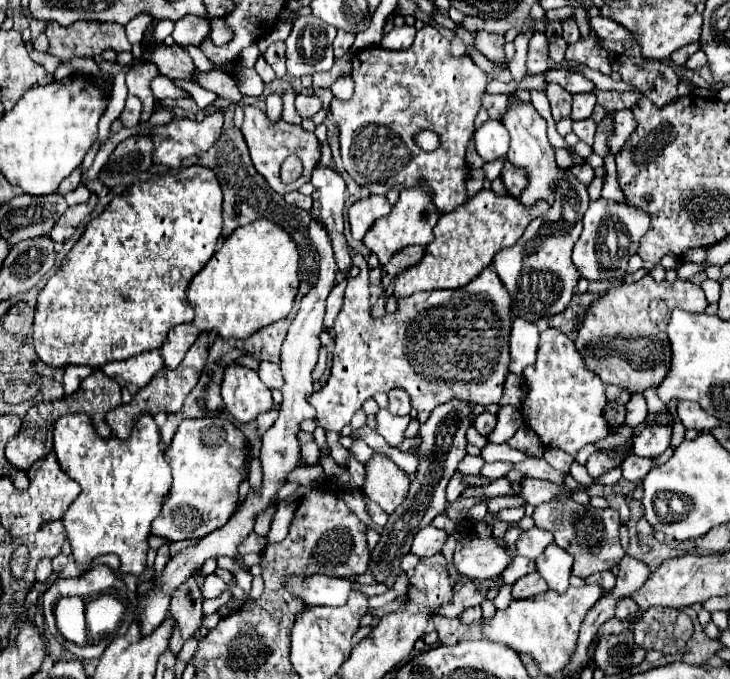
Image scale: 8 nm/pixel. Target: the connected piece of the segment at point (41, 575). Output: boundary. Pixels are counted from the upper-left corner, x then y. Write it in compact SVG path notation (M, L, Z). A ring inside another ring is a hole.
M44 558L44 560L40 560L38 566L36 566L36 582L44 584L50 576L52 576L52 562L50 562L48 558Z

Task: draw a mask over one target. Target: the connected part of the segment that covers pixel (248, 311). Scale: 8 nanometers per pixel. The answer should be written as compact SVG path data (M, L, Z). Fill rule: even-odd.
M264 218L234 230L190 282L188 302L196 318L168 332L160 348L164 366L176 368L202 332L216 330L224 338L248 338L256 330L284 320L298 292L298 248L292 240L292 234Z

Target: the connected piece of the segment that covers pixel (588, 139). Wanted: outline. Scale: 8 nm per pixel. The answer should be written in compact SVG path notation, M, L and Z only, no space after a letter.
M592 118L582 120L582 122L574 122L572 132L574 132L582 142L586 142L586 144L592 146L592 142L594 142L594 132L596 132L596 124L594 124Z

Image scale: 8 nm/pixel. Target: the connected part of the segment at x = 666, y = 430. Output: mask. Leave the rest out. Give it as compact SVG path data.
M650 426L636 436L632 450L638 456L656 458L670 446L670 440L672 440L672 426Z

